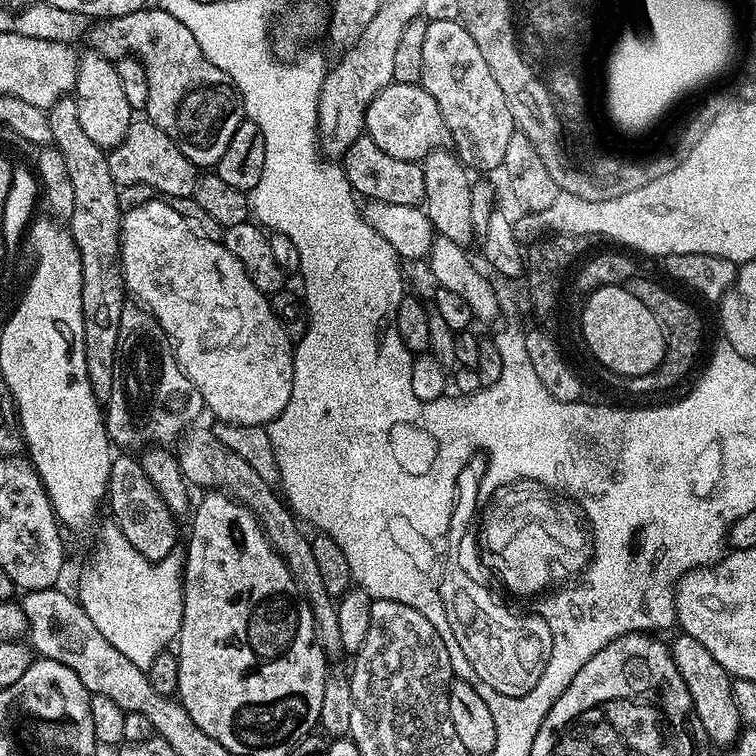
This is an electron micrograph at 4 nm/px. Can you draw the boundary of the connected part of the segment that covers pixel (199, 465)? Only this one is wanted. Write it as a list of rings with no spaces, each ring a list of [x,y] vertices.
[[[196,426],[185,432],[179,441],[178,459],[182,474],[187,478],[189,485],[196,487],[197,484],[200,490],[225,492],[233,500],[245,504],[252,511],[252,515],[268,535],[268,541],[286,562],[296,584],[308,597],[308,604],[312,607],[312,617],[316,623],[316,639],[319,640],[325,657],[333,658],[332,656],[341,655],[342,634],[338,631],[337,601],[328,593],[322,582],[318,561],[314,559],[311,539],[307,535],[304,537],[305,529],[298,523],[292,509],[288,507],[273,485],[262,482],[262,478],[258,478],[258,473],[243,458],[238,458],[234,450],[222,446],[222,442],[218,442],[215,431],[208,429],[207,432],[200,427]]]

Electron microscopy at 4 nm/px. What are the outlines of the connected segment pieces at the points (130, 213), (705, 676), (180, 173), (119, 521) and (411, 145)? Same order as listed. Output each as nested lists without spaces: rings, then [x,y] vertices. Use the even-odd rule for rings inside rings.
[[[153,198],[136,204],[123,213],[120,221],[120,265],[127,295],[147,308],[152,313],[152,317],[162,326],[162,330],[168,335],[168,342],[172,345],[172,352],[181,370],[190,378],[190,382],[194,382],[198,394],[202,394],[205,409],[209,413],[212,411],[217,416],[215,418],[217,421],[225,424],[245,424],[247,428],[255,428],[271,424],[274,417],[284,411],[284,407],[290,402],[294,378],[293,341],[274,314],[271,299],[265,292],[258,290],[254,282],[250,282],[246,270],[242,270],[242,262],[238,262],[238,258],[234,258],[234,254],[230,254],[230,250],[226,250],[221,241],[211,240],[194,231],[186,222],[186,218],[182,218],[182,214],[178,214],[178,210],[174,210],[174,206],[167,199]]]
[[[683,634],[677,637],[677,640],[671,641],[670,644],[674,666],[678,666],[678,674],[682,674],[682,682],[686,682],[686,690],[690,692],[692,711],[696,714],[696,720],[702,722],[702,730],[706,730],[709,741],[713,745],[735,744],[740,737],[742,723],[732,693],[733,679],[716,661],[714,654],[710,654],[710,650],[706,650],[706,646],[698,642],[698,638],[690,638]]]
[[[147,118],[133,119],[130,130],[126,130],[126,138],[108,152],[108,165],[110,178],[114,178],[120,188],[135,184],[150,186],[153,193],[164,198],[192,196],[196,191],[197,165],[192,164],[190,158],[178,150],[176,143]]]
[[[120,454],[113,459],[106,504],[112,507],[111,519],[120,527],[122,534],[126,534],[126,542],[130,542],[130,546],[134,546],[142,558],[164,560],[170,553],[177,551],[177,517],[172,515],[166,502],[162,502],[158,490],[154,490],[146,478],[144,468],[135,455]]]
[[[393,82],[386,85],[374,98],[374,102],[370,102],[366,110],[364,130],[374,142],[374,146],[378,146],[378,150],[390,154],[390,158],[402,158],[403,160],[423,161],[424,157],[431,152],[443,149],[449,143],[446,122],[442,122],[442,110],[438,110],[438,102],[434,102],[434,98],[430,98],[428,91],[419,84]]]

